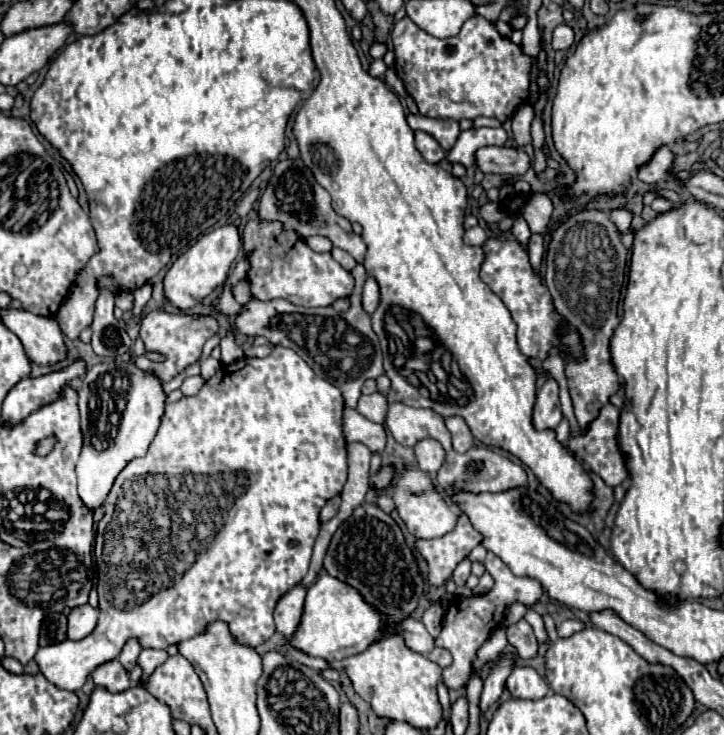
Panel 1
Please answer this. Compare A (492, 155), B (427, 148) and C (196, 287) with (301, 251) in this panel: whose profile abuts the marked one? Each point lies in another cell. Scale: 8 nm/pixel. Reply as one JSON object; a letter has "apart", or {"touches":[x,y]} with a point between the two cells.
{"A":"apart","B":"apart","C":{"touches":[241,240]}}

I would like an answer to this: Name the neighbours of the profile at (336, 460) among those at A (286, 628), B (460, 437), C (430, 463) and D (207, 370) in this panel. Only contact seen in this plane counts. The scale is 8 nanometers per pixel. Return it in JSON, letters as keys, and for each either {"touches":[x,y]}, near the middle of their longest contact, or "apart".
{"A":{"touches":[278,600]},"B":"apart","C":"apart","D":{"touches":[213,374]}}

